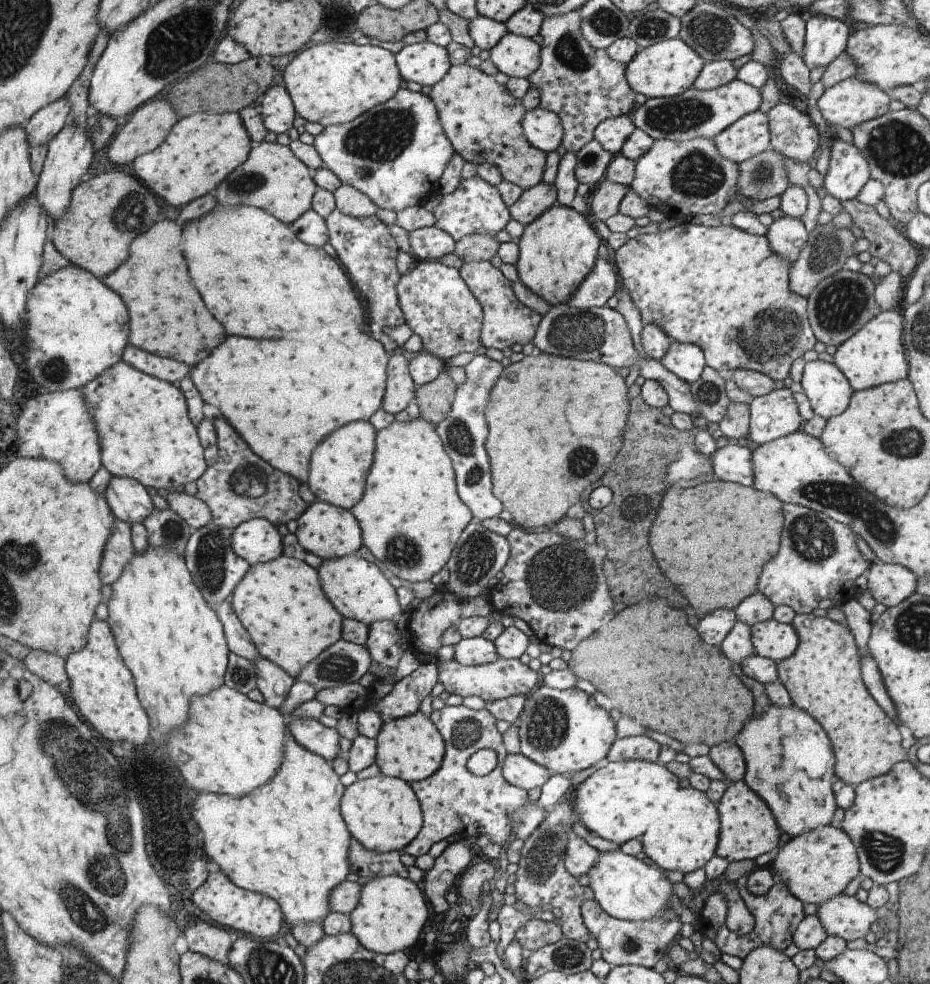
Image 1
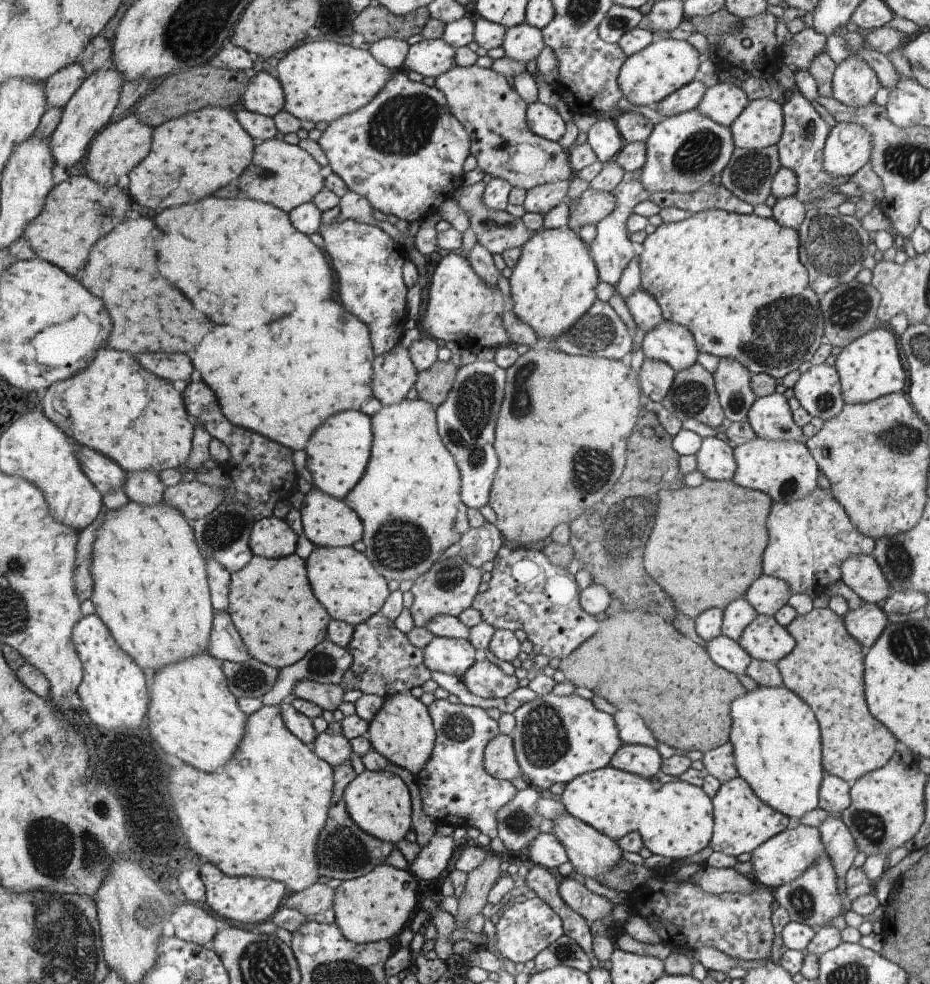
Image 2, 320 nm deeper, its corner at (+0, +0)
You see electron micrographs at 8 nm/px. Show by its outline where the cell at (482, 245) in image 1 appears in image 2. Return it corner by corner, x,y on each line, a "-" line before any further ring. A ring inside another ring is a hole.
484,181
473,185
463,185
463,190
457,201
469,218
470,227
477,236
477,242
487,248
493,255
502,254
514,247
522,248
532,238
535,231
528,229
520,217
514,217
505,210
497,211
485,207
482,204
484,189

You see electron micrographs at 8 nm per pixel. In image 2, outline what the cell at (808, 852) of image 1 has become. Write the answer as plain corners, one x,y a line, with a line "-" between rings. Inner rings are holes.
800,825
794,829
784,829
772,838
763,842
752,852
754,876
769,890
781,887
783,884
799,877
808,867
814,864
825,852
818,828

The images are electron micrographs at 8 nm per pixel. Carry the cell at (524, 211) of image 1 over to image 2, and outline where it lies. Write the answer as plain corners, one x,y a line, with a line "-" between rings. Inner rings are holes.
552,181
527,190
523,207
525,212
548,214
555,206
567,200
569,181

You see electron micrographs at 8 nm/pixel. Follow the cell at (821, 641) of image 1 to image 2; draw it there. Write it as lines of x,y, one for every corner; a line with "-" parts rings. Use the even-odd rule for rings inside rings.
813,608
810,612
797,615
787,626
788,632
794,637
796,646
788,656
781,658
776,666
780,671
783,685
795,692
812,710
819,722
822,741
822,766
826,773
836,775
846,782
854,783
861,776
882,768
896,752
898,739
876,720
865,699
864,647
846,630
843,618
827,608

